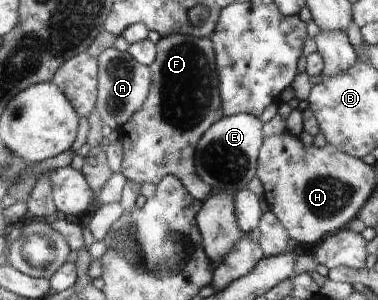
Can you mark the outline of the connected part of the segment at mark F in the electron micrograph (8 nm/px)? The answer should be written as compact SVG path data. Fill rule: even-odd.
M179 33L161 37L150 70L155 70L155 86L151 86L151 98L146 98L147 106L118 129L123 144L120 171L127 180L138 184L156 185L167 175L175 176L191 196L205 201L213 188L197 173L195 156L198 142L212 124L224 117L212 40Z

